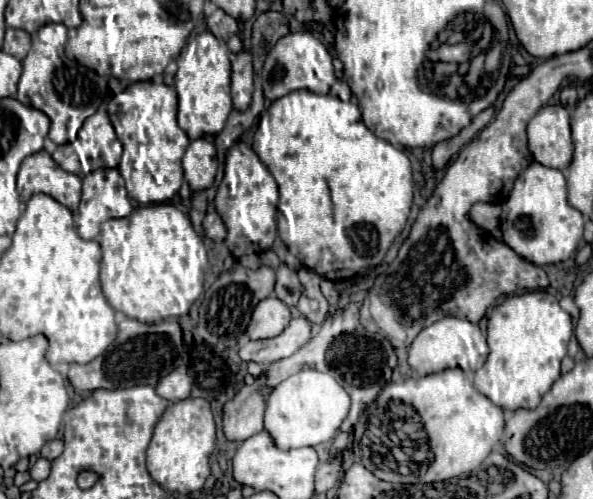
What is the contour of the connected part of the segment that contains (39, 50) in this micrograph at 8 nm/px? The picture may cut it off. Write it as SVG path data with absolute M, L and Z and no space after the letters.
M45 24L35 40L33 46L23 60L23 74L19 80L19 90L17 90L17 100L21 104L33 106L41 112L45 112L51 120L51 130L49 138L55 144L65 144L76 140L79 128L83 126L85 118L89 118L105 100L107 92L107 82L103 76L97 72L75 66L75 60L67 60L63 50L67 44L67 28L63 24Z

